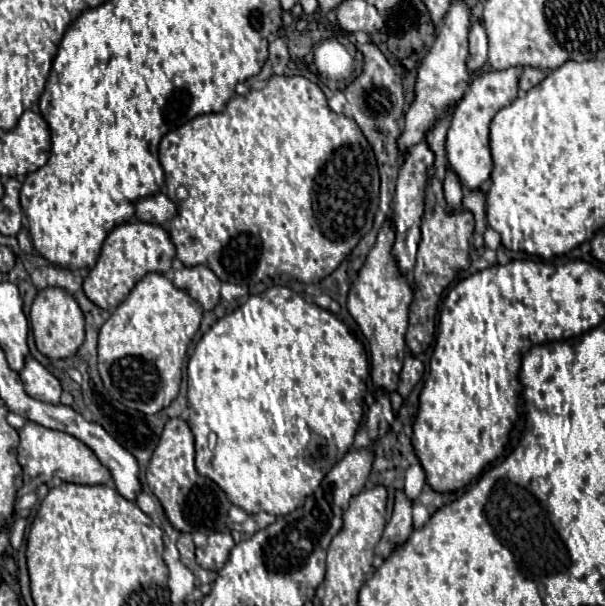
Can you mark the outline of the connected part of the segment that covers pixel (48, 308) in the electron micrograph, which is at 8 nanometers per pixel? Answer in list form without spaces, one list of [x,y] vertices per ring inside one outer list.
[[[59,287],[41,289],[31,307],[31,331],[39,353],[49,359],[67,359],[77,353],[85,339],[85,317],[71,293]]]

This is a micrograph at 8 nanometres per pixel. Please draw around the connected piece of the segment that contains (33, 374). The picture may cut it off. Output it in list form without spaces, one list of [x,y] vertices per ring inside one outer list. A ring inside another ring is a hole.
[[[33,357],[25,359],[23,369],[19,371],[19,377],[25,385],[25,391],[29,397],[45,403],[59,403],[61,395],[61,385],[55,375],[51,375],[41,363],[37,363]]]

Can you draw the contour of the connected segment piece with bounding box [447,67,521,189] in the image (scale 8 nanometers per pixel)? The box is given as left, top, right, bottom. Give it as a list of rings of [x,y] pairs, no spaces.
[[[521,67],[479,73],[471,81],[465,97],[459,101],[459,105],[453,111],[447,133],[447,159],[449,159],[449,167],[459,175],[465,189],[479,189],[491,175],[493,161],[489,149],[489,123],[499,109],[511,105],[519,95],[519,77],[521,77]]]

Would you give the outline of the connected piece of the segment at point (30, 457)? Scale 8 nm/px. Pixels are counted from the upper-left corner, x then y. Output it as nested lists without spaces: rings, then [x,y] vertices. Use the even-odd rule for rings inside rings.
[[[27,421],[19,429],[19,439],[21,441],[19,441],[17,457],[19,457],[19,465],[23,467],[23,483],[25,483],[19,489],[19,497],[37,489],[41,483],[49,481],[51,477],[57,477],[67,483],[81,483],[81,485],[97,485],[97,483],[107,483],[111,479],[109,469],[99,463],[95,453],[69,433],[45,429],[43,425]]]

